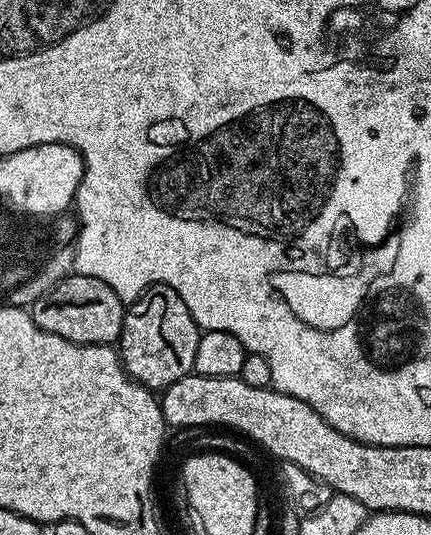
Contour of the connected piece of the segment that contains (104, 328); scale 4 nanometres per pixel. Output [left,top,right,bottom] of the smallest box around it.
[31,272,126,345]

